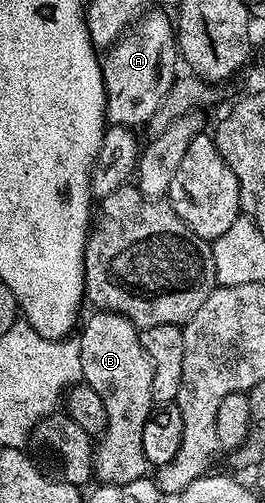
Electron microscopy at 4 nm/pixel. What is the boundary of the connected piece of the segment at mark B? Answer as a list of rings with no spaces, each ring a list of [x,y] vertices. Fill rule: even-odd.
[[[97,310],[94,316],[84,324],[79,332],[81,342],[81,375],[84,383],[102,396],[107,410],[106,430],[95,444],[93,454],[93,471],[96,479],[103,484],[126,484],[146,479],[145,468],[150,467],[149,459],[143,454],[143,426],[149,413],[153,411],[153,395],[151,394],[151,358],[147,358],[147,350],[141,345],[141,334],[138,325],[130,317],[120,316],[118,312]]]

